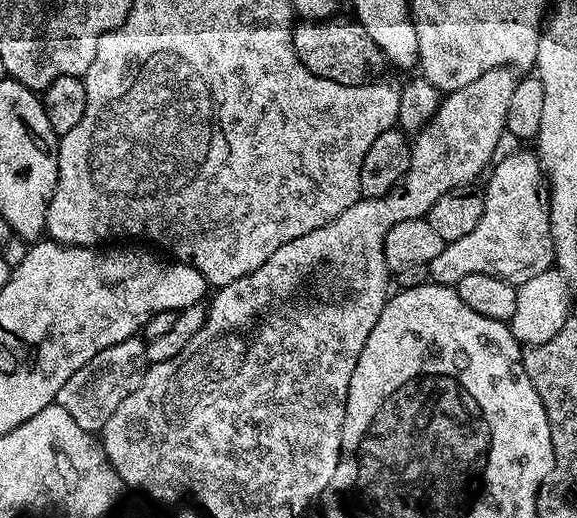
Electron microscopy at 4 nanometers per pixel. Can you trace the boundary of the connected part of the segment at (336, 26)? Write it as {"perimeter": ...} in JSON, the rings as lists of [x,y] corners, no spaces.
{"perimeter":[[[335,17],[325,21],[302,21],[294,29],[294,48],[300,57],[302,64],[314,75],[319,75],[325,79],[336,81],[340,85],[364,85],[365,83],[377,80],[378,75],[385,67],[388,67],[386,54],[379,49],[376,41],[368,37],[368,29],[360,25],[353,18]]]}

